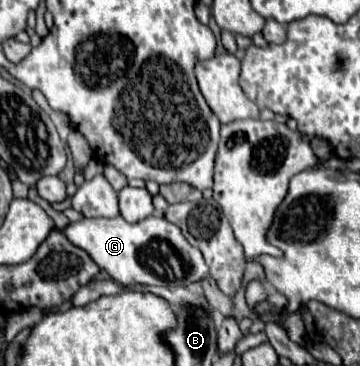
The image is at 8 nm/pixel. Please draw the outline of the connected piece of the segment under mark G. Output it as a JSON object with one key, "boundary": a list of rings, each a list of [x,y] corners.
{"boundary":[[[148,216],[136,224],[116,218],[84,218],[62,230],[68,240],[90,254],[90,258],[124,286],[192,286],[208,276],[202,252],[192,246],[178,226],[164,216]]]}

